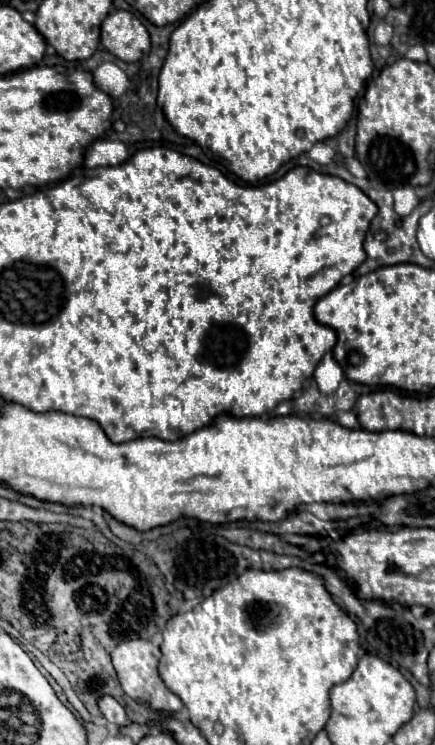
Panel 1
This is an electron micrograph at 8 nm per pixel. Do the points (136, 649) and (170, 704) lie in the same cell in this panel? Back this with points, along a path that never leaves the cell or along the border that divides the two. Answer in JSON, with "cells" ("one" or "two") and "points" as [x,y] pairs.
{"cells":"one","points":[[141,664],[171,700]]}

